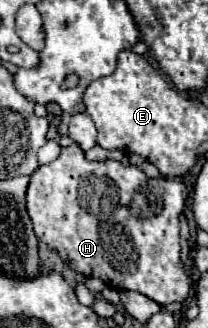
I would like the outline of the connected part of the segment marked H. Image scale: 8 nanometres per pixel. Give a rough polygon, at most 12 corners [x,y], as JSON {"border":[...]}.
{"border":[[90,163],[32,175],[36,237],[72,271],[166,307],[182,177]]}

